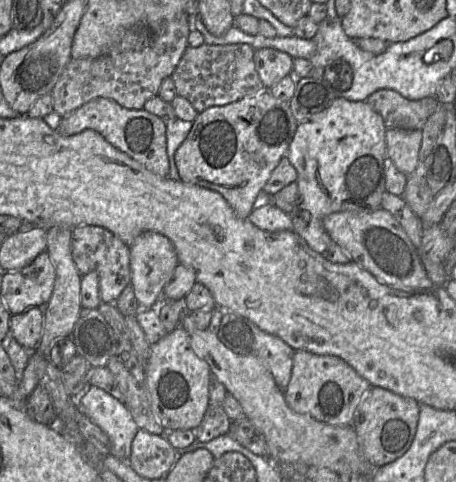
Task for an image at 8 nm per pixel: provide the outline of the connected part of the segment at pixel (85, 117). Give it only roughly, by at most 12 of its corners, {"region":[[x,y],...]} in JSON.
{"region":[[96,98],[56,131],[98,132],[160,177],[168,176],[166,122]]}

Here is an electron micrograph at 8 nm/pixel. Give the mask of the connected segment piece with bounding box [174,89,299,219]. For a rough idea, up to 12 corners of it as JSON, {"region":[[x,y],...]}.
{"region":[[267,89],[198,113],[180,180],[246,219],[298,124]]}

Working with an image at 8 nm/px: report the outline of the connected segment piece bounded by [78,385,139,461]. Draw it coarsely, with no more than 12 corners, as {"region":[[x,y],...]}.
{"region":[[89,385],[79,410],[128,461],[138,431],[127,407]]}

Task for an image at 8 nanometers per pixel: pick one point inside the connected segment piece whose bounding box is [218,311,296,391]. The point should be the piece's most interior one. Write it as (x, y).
(242, 336)

